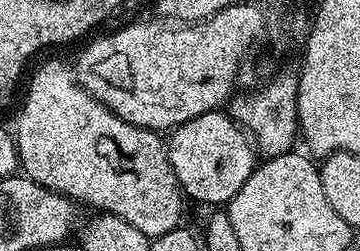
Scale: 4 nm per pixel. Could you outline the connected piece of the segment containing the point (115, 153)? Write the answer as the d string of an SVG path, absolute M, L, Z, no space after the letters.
M46 62L35 72L18 114L16 145L21 173L36 184L54 194L63 194L75 204L95 206L95 211L120 216L128 224L138 222L138 158L146 158L146 130L116 116L83 90L69 65Z

